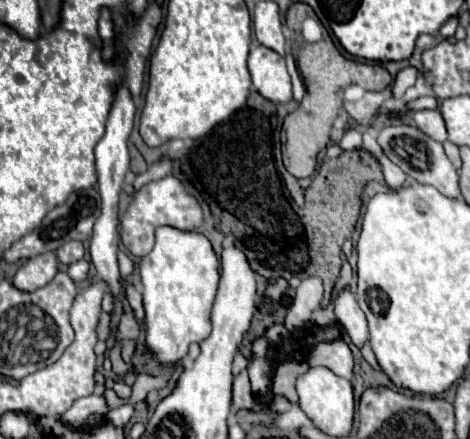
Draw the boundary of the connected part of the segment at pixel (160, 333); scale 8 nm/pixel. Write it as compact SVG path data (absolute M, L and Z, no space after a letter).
M160 225L154 249L140 261L140 277L144 285L148 349L160 363L176 363L188 353L190 343L202 341L210 333L210 311L220 281L220 259L206 235Z

